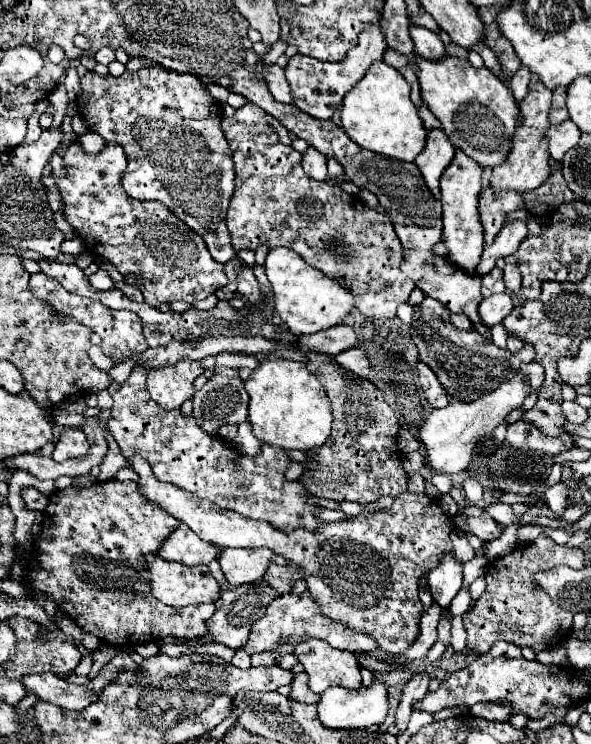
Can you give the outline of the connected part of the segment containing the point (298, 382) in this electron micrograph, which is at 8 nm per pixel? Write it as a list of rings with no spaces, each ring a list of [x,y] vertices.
[[[261,360],[259,366],[251,372],[251,376],[245,380],[245,390],[249,392],[249,422],[253,424],[253,434],[267,444],[281,446],[285,450],[313,450],[325,444],[331,432],[331,408],[329,398],[325,394],[323,384],[307,370],[303,362],[293,360]]]

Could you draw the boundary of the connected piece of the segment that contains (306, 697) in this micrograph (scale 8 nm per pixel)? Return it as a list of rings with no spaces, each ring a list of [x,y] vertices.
[[[299,672],[299,674],[295,674],[295,678],[291,682],[289,698],[295,700],[295,702],[303,702],[303,704],[317,704],[321,696],[309,690],[309,686],[307,686],[307,674]]]

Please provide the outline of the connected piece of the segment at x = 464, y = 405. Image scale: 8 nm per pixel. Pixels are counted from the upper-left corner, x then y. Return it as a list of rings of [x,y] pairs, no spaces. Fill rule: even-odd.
[[[517,374],[513,380],[501,384],[497,390],[477,398],[475,402],[451,400],[445,408],[433,410],[429,418],[419,426],[419,436],[427,450],[427,466],[433,472],[461,474],[469,466],[471,456],[475,454],[475,442],[479,442],[483,434],[491,434],[511,410],[521,406],[527,394],[529,394],[527,382],[521,374]]]

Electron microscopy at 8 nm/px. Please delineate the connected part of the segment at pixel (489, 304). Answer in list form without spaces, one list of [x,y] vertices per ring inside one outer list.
[[[499,292],[499,294],[491,294],[489,298],[483,298],[483,302],[479,304],[479,314],[481,320],[491,328],[495,324],[499,324],[507,314],[511,314],[513,310],[513,300],[509,292]]]

